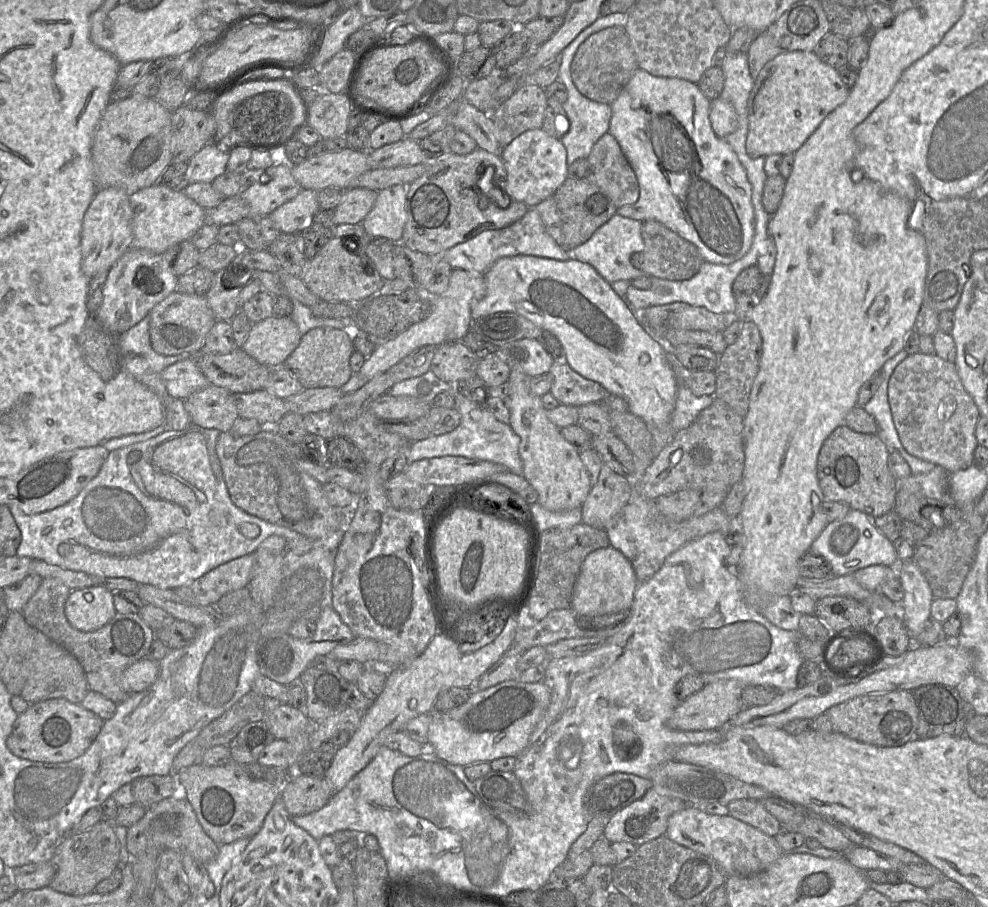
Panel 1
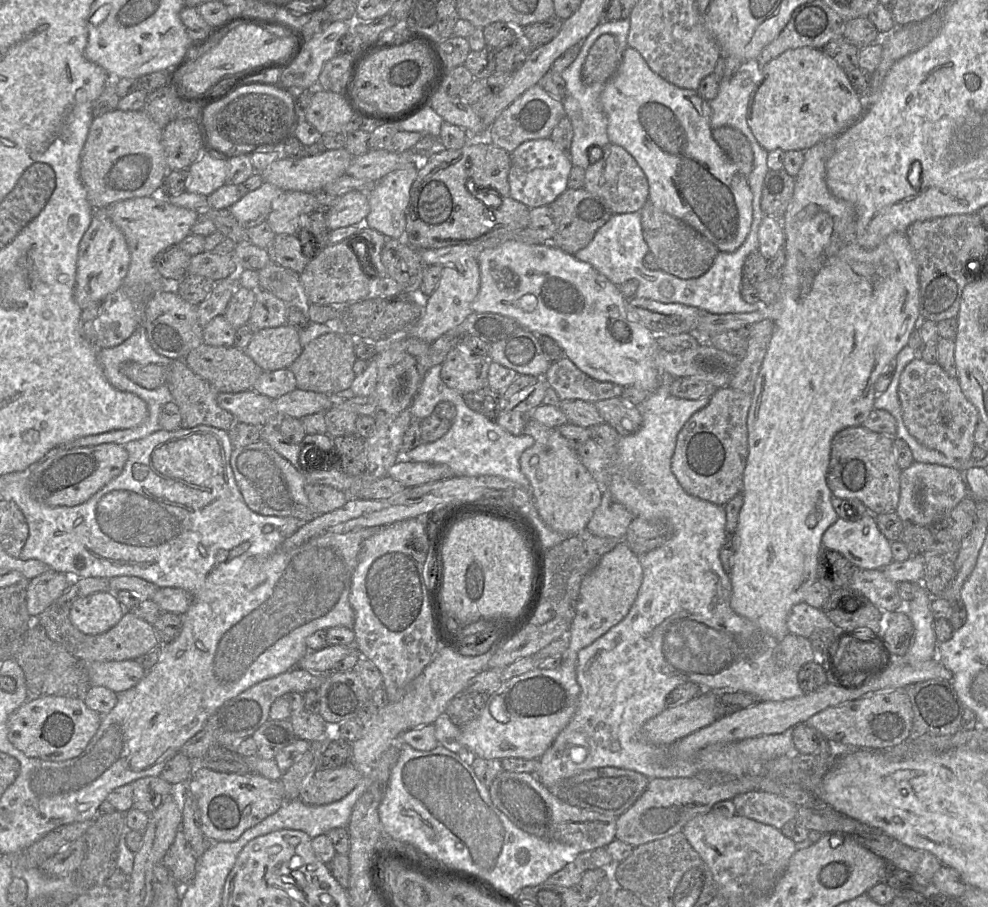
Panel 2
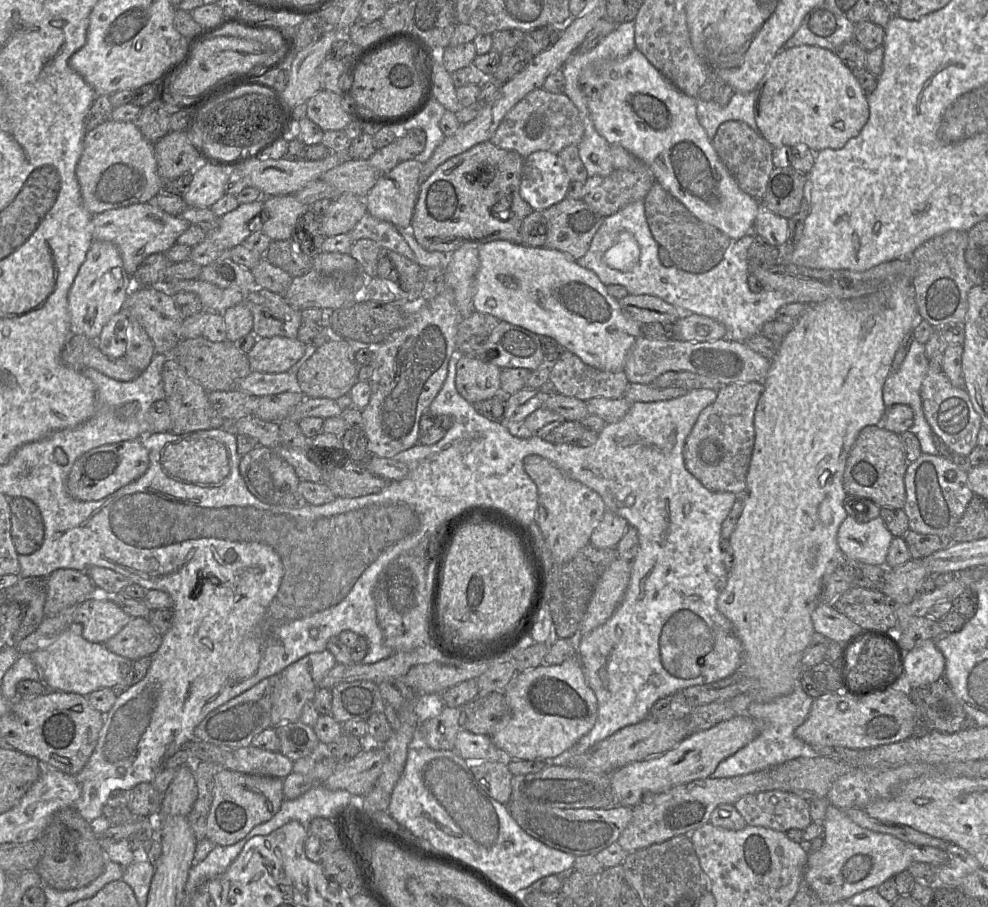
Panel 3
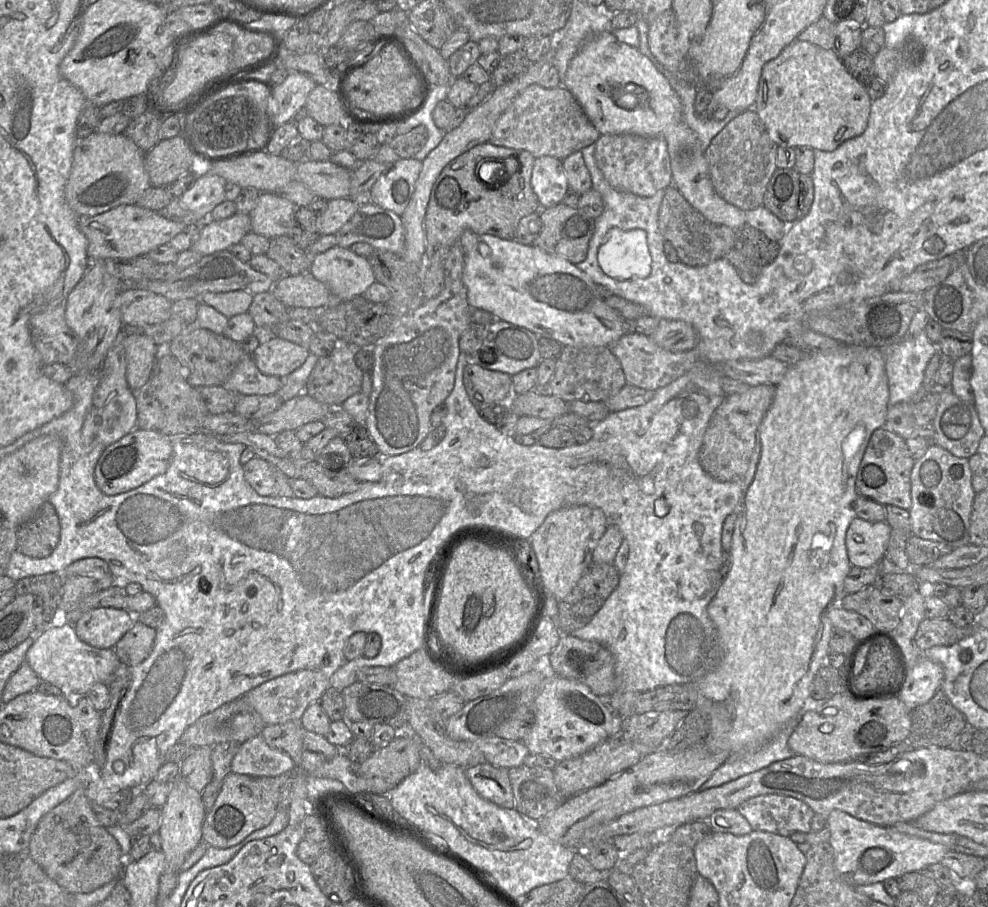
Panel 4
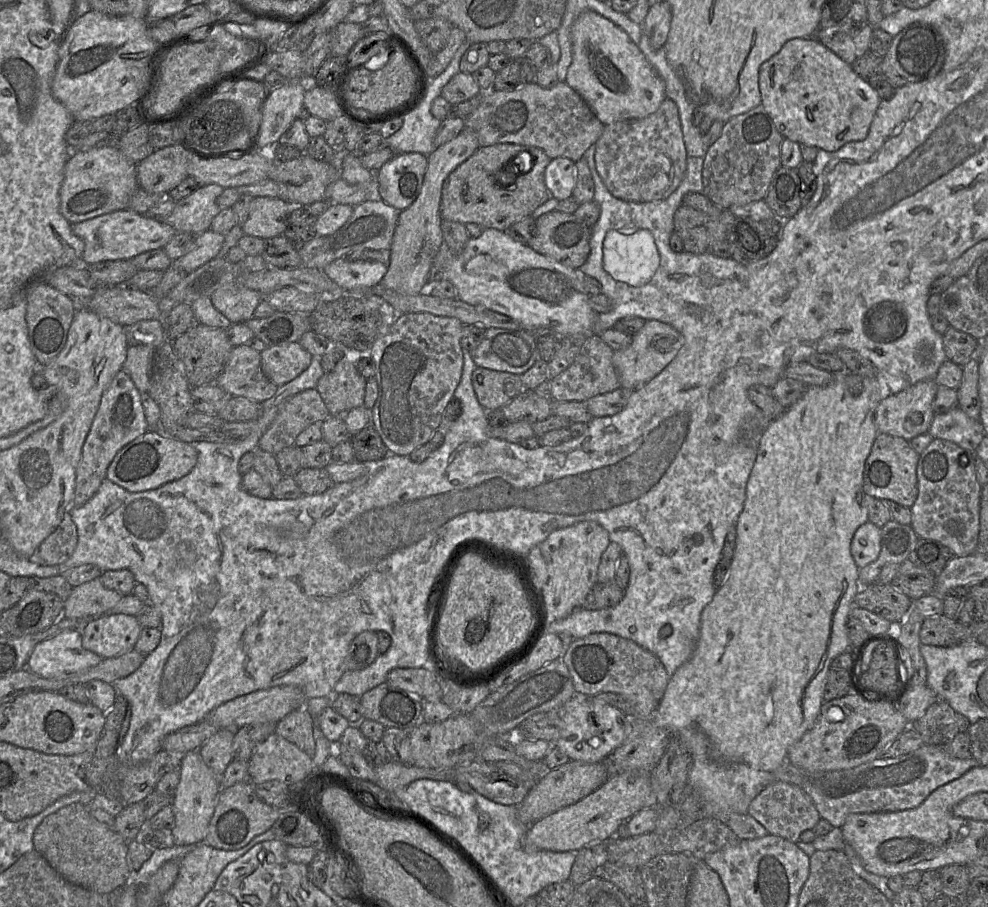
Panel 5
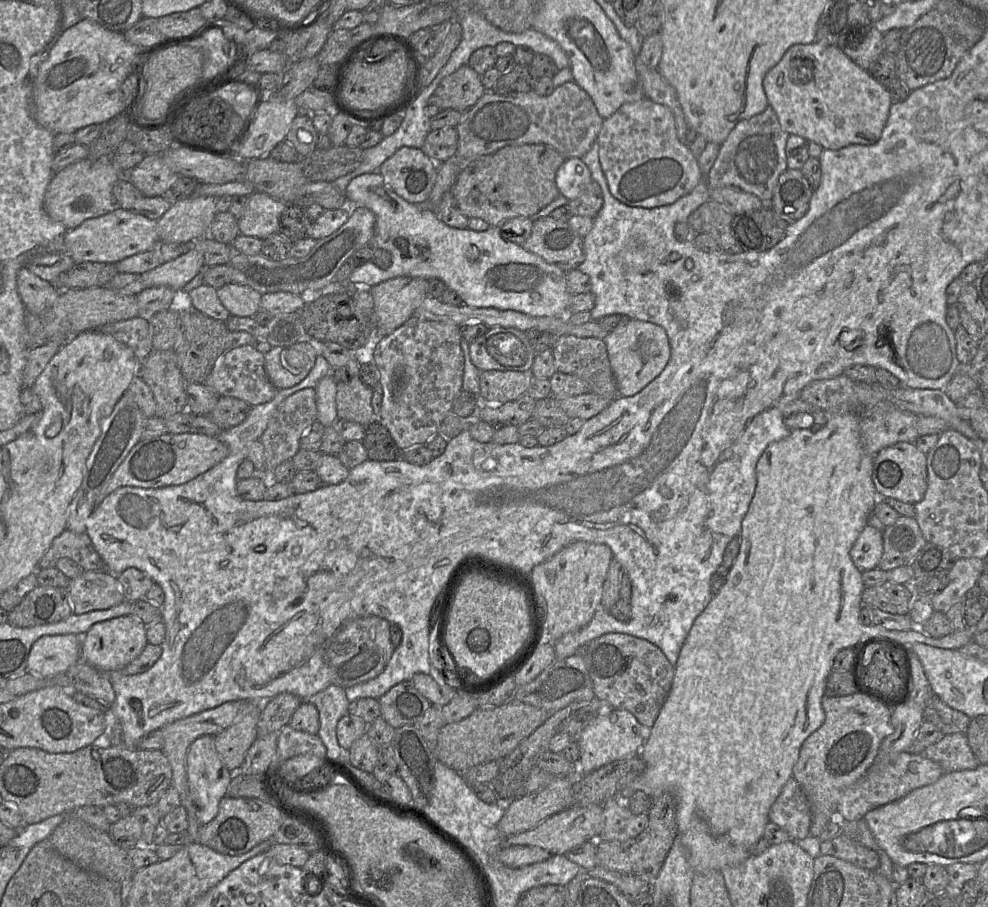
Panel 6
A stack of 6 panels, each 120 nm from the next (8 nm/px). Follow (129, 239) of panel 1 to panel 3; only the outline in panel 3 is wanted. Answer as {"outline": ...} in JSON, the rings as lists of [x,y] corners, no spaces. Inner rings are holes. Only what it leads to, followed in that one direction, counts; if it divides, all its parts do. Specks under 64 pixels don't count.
{"outline":[[[93,240],[68,293],[72,334],[84,335],[95,341],[108,321],[121,310],[133,287],[117,246],[108,241]]]}

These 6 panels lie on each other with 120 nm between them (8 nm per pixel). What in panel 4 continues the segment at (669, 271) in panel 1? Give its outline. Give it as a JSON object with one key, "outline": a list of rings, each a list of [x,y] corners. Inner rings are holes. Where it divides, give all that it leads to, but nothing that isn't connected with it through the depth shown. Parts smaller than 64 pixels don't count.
{"outline":[[[672,185],[664,189],[658,212],[658,227],[664,239],[675,248],[680,262],[688,266],[707,265],[735,247],[736,232],[732,228],[707,220]]]}

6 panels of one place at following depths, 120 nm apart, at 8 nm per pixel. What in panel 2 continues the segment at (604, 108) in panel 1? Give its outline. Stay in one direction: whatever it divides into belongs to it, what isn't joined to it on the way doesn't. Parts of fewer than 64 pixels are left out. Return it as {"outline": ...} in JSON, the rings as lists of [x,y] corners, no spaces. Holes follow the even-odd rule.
{"outline":[[[629,19],[618,21],[602,21],[582,41],[577,58],[561,73],[566,83],[566,94],[562,101],[565,114],[570,119],[573,128],[573,138],[568,155],[573,166],[587,169],[589,165],[600,159],[602,147],[610,143],[607,134],[607,118],[602,109],[600,94],[604,89],[603,82],[586,83],[583,80],[582,70],[594,42],[603,34],[611,34],[615,37],[620,50],[628,47],[627,39],[630,29]],[[598,146],[598,147],[597,147]],[[596,154],[596,157],[593,156]]]}

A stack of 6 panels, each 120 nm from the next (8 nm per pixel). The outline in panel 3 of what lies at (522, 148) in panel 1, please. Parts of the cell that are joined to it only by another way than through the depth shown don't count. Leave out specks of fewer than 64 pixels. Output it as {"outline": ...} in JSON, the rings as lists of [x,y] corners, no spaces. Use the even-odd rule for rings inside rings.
{"outline":[[[535,151],[524,158],[519,194],[532,210],[543,212],[566,198],[570,182],[557,154]]]}

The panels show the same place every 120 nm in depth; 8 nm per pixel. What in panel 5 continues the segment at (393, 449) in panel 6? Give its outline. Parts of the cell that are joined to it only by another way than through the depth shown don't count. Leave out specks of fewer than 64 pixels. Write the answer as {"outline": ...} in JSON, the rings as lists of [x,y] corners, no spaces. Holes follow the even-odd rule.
{"outline":[[[373,423],[353,434],[350,441],[355,459],[362,463],[380,460],[391,454]]]}

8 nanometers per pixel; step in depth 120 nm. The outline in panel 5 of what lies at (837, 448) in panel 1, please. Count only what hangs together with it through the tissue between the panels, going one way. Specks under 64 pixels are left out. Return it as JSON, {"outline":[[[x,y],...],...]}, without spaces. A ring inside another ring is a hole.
{"outline":[[[878,433],[866,459],[863,472],[863,490],[879,500],[892,500],[911,508],[918,498],[917,465],[920,455],[902,437]]]}

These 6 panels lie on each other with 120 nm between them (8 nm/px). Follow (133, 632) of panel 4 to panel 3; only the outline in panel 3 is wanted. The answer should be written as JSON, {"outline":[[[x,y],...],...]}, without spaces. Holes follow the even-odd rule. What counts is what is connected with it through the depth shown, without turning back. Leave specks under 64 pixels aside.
{"outline":[[[132,617],[127,625],[104,645],[111,652],[132,661],[152,656],[162,644],[163,636],[144,617]]]}

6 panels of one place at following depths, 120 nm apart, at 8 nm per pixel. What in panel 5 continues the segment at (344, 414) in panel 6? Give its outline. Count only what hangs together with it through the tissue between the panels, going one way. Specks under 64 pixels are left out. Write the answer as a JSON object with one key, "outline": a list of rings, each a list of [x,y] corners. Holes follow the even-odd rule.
{"outline":[[[346,355],[332,371],[322,375],[315,389],[319,392],[330,415],[338,415],[342,411],[364,406],[366,382],[367,379],[358,372],[355,366],[354,355]]]}

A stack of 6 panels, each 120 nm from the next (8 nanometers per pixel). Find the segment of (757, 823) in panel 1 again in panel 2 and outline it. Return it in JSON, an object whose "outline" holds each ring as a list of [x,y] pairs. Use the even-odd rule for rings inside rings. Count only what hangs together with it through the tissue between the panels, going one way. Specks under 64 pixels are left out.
{"outline":[[[747,792],[731,800],[736,815],[781,829],[795,819],[798,806],[788,799],[768,792]]]}

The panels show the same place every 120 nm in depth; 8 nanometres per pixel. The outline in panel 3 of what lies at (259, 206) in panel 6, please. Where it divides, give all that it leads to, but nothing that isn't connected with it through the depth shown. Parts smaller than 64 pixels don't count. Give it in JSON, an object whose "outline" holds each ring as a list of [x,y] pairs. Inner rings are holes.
{"outline":[[[293,194],[263,197],[260,230],[271,240],[293,239],[298,221],[308,206]]]}

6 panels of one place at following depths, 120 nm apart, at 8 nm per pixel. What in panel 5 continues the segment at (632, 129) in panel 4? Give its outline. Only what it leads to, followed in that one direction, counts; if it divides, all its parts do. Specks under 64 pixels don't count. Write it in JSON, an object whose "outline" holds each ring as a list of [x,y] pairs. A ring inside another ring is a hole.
{"outline":[[[594,11],[582,12],[571,28],[572,62],[565,83],[587,103],[603,125],[644,118],[654,113],[666,98],[665,84],[638,46],[620,27]]]}

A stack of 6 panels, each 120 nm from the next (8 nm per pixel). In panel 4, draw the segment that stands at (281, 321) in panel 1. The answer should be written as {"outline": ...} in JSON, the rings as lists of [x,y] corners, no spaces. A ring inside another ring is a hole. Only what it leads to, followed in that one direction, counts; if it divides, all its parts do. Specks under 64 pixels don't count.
{"outline":[[[274,337],[262,340],[252,356],[264,375],[285,377],[303,365],[309,354],[308,348]]]}

